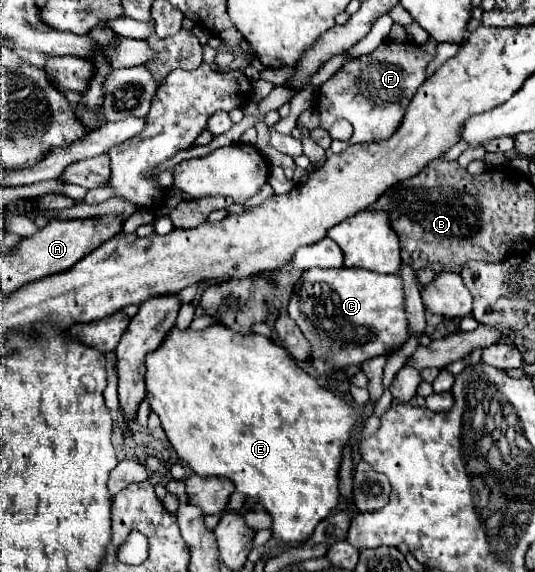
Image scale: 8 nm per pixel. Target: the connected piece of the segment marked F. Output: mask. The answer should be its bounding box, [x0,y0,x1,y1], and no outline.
[316,41,430,153]

